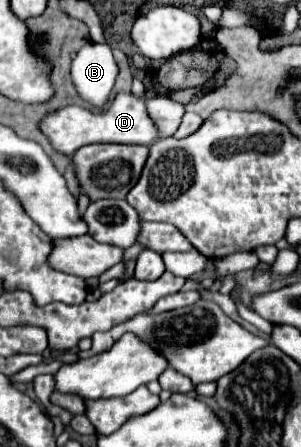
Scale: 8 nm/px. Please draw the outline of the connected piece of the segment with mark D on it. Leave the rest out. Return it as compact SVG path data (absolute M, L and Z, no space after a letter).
M131 92L117 94L111 106L103 112L91 112L79 106L63 106L39 120L39 130L49 138L53 150L71 156L77 148L94 143L153 144L157 140L157 128L145 112L145 102Z

